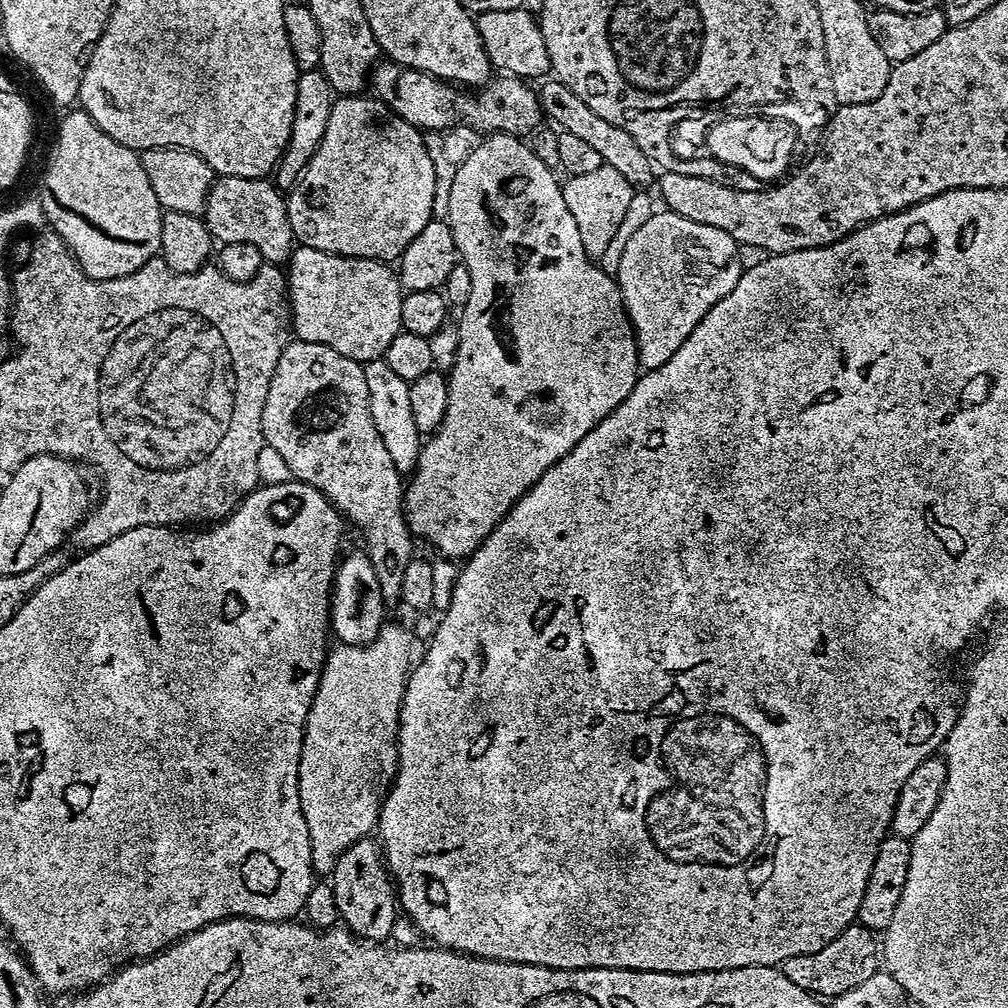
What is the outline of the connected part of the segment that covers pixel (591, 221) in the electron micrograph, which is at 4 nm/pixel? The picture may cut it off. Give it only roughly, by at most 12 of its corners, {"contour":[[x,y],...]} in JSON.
{"contour":[[604,165],[569,177],[563,198],[582,248],[598,260],[633,185]]}

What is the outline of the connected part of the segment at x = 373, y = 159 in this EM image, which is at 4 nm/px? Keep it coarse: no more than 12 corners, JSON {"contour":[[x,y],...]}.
{"contour":[[340,96],[287,193],[295,239],[396,262],[434,218],[421,129]]}

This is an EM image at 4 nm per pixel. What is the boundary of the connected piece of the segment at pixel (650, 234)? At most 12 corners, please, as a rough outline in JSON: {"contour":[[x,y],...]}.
{"contour":[[653,211],[614,275],[641,369],[741,271],[726,230]]}

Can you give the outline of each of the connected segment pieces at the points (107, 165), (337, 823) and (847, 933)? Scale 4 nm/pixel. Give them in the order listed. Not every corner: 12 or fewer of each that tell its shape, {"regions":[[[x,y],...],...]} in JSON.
{"regions":[[[68,112],[38,195],[95,280],[160,250],[140,152]],[[412,636],[337,643],[306,714],[313,873],[365,839],[396,777]],[[853,922],[834,942],[786,958],[817,998],[854,990],[881,964],[877,933]]]}

